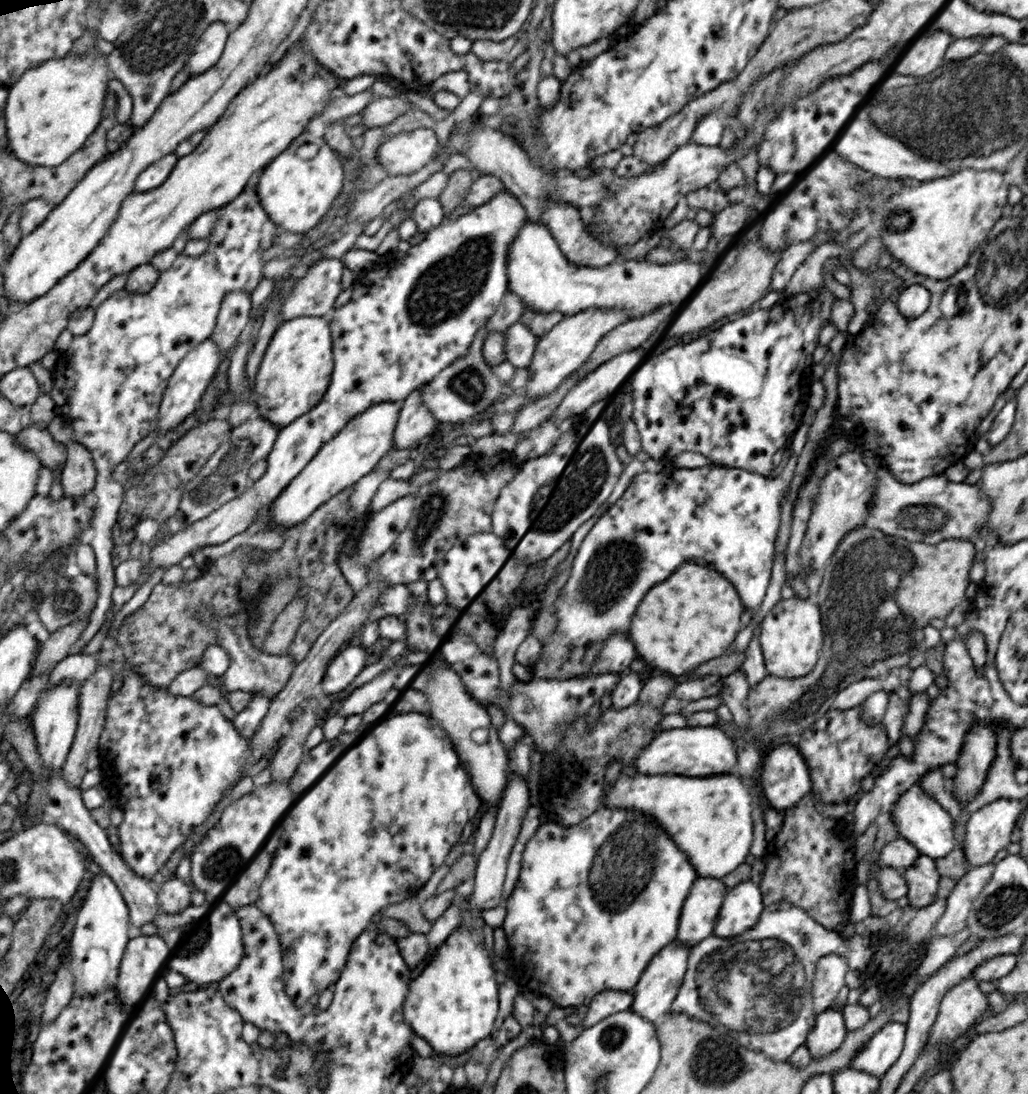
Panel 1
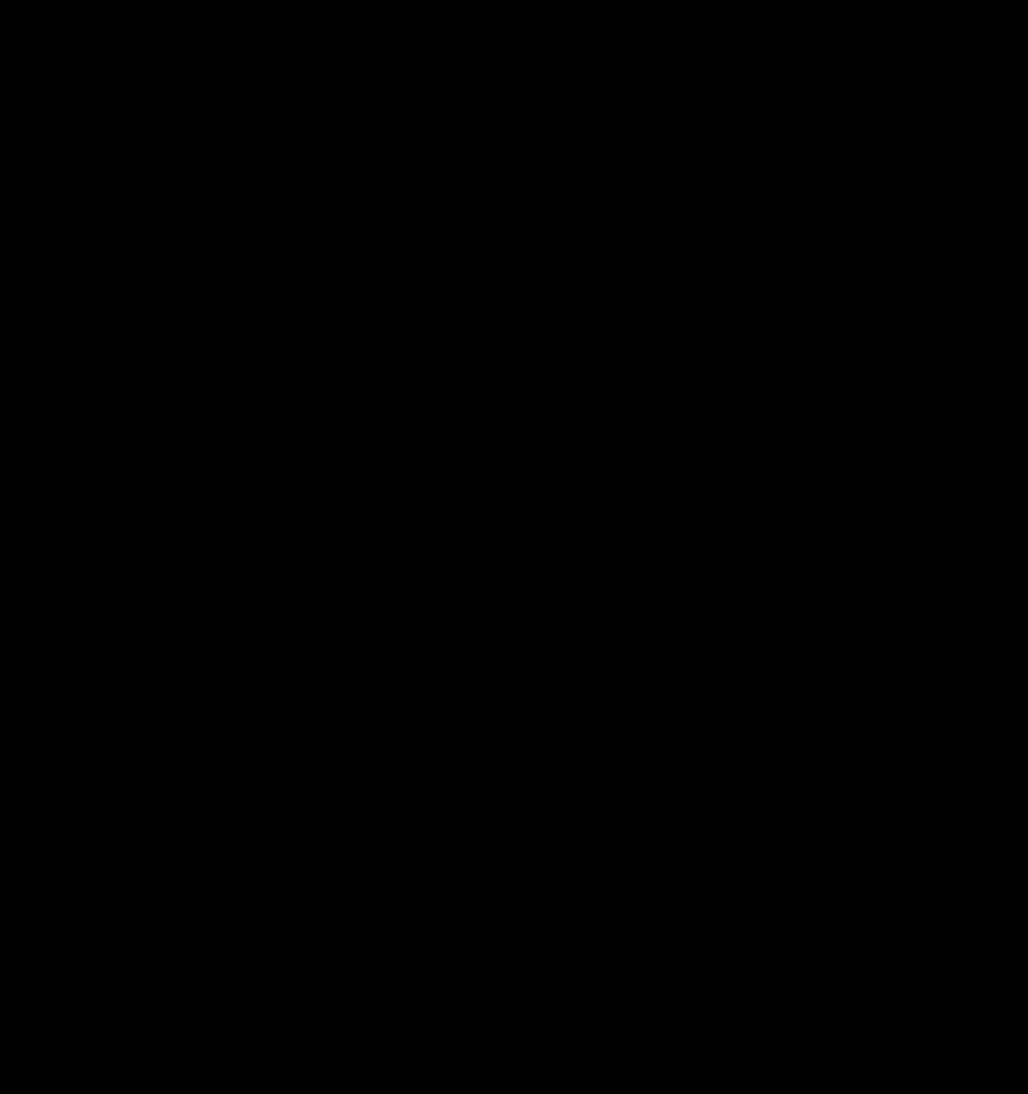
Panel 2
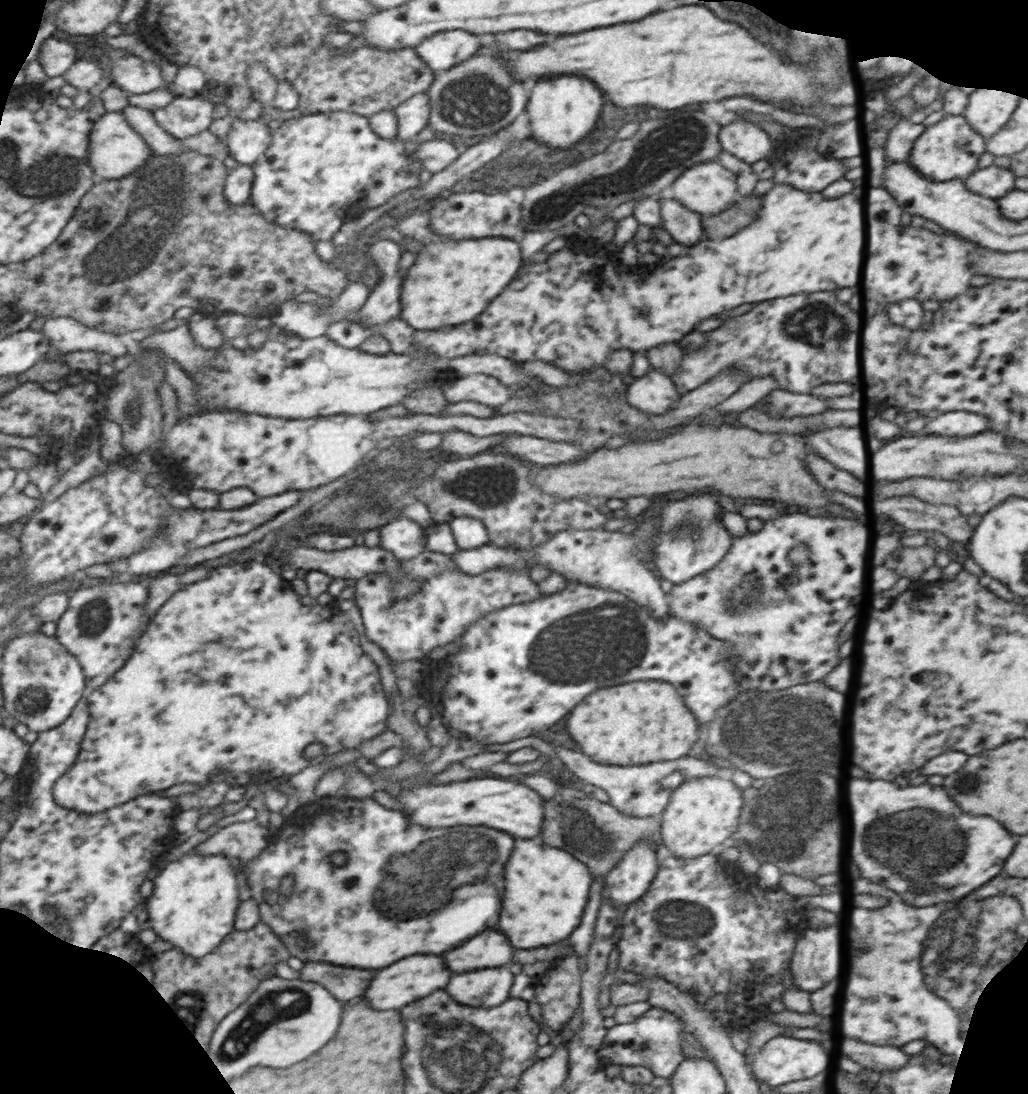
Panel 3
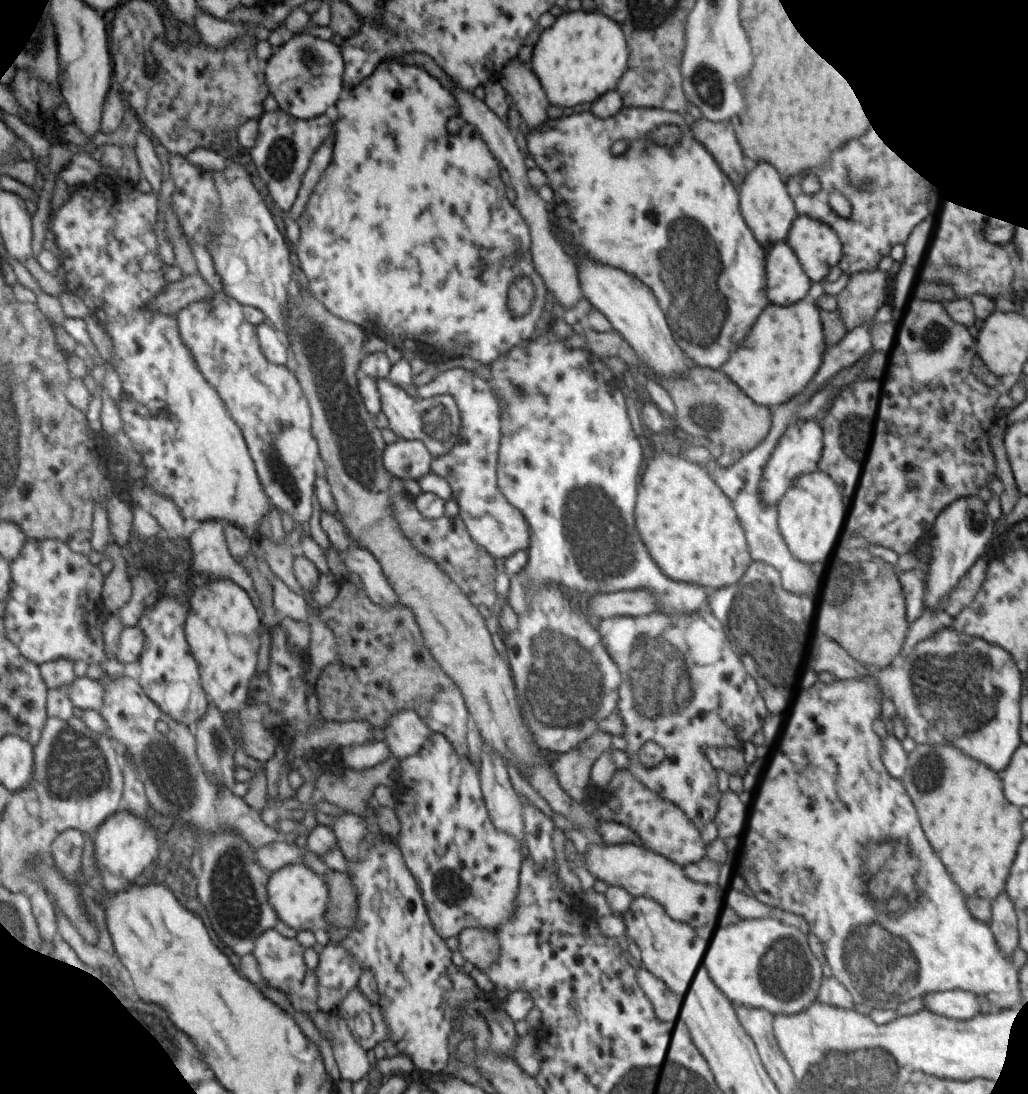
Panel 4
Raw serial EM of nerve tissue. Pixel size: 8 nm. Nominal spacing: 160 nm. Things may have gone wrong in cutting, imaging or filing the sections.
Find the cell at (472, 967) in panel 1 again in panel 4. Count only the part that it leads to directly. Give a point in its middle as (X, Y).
(582, 55)

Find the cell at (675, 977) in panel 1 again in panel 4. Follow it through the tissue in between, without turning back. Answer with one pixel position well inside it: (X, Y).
(769, 213)

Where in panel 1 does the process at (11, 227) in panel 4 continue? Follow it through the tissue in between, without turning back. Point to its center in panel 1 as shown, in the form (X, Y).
(8, 665)

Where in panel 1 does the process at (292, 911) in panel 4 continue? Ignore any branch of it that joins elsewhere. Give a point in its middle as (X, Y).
(406, 152)

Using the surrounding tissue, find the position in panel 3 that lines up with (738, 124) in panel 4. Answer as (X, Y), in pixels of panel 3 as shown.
(339, 1000)

